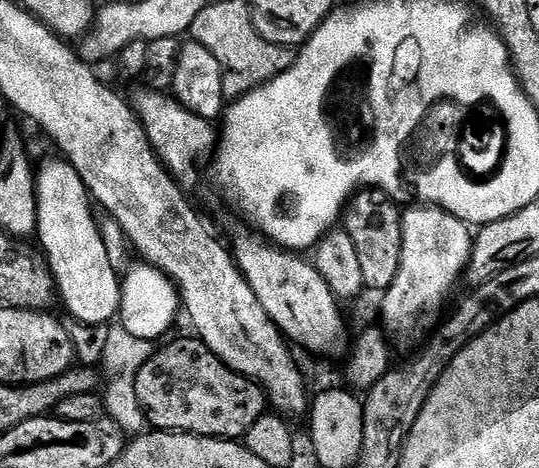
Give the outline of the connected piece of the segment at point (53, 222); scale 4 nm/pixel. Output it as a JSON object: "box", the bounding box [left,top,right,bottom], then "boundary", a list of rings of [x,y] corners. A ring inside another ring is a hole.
{"box":[35,158,123,325],"boundary":[[[56,158],[38,169],[35,189],[39,207],[38,247],[55,277],[58,299],[61,304],[63,300],[73,319],[83,324],[110,325],[114,321],[111,319],[119,316],[123,293],[121,276],[109,262],[109,250],[105,250],[100,225],[95,225],[95,216],[91,213],[93,201],[85,182],[81,182],[71,164]]]}

